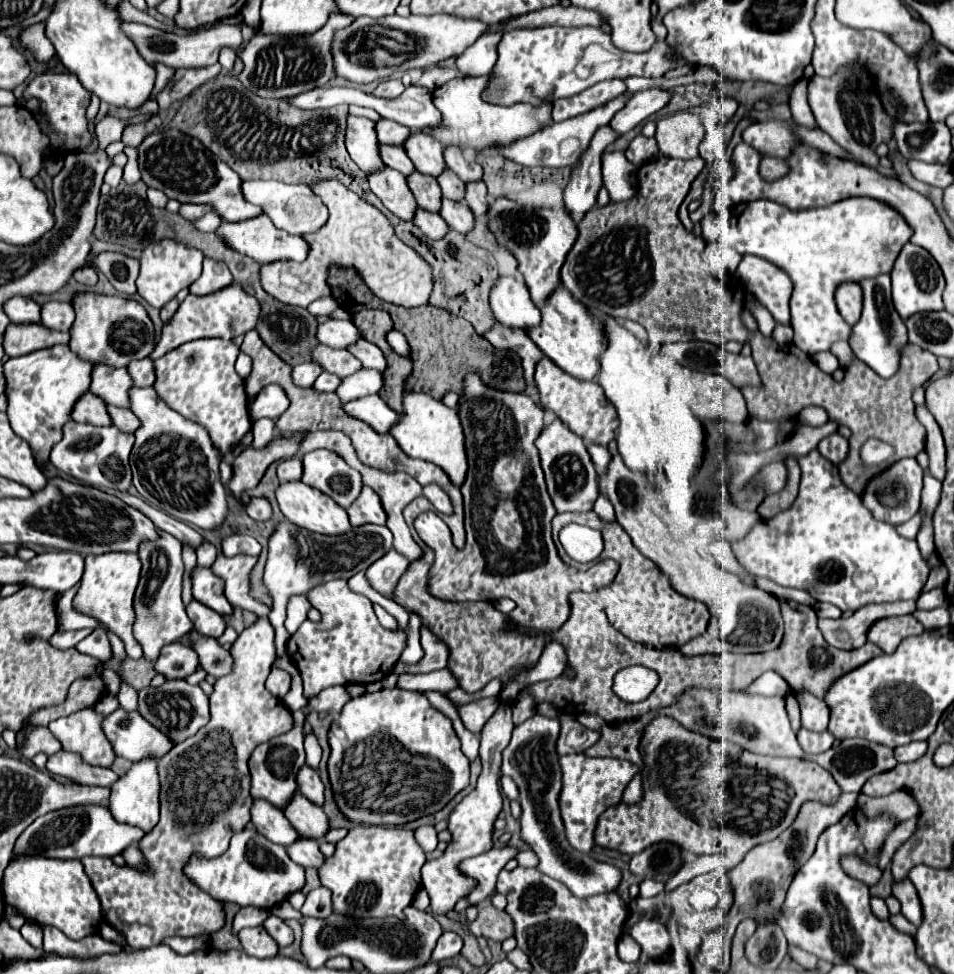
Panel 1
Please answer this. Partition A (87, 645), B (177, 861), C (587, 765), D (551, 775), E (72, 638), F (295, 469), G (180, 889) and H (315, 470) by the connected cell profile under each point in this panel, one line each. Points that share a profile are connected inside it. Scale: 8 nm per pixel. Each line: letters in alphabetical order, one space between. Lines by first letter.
A
B G
C
D
E
F
H

